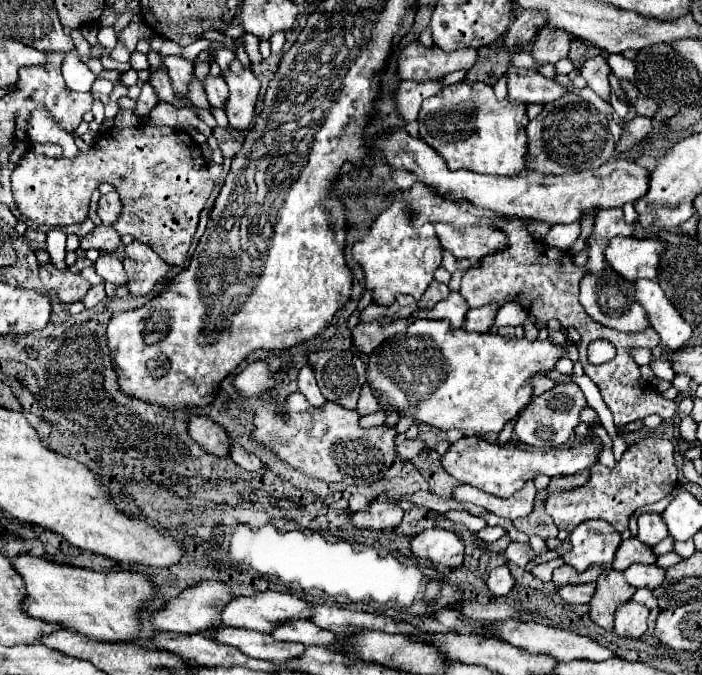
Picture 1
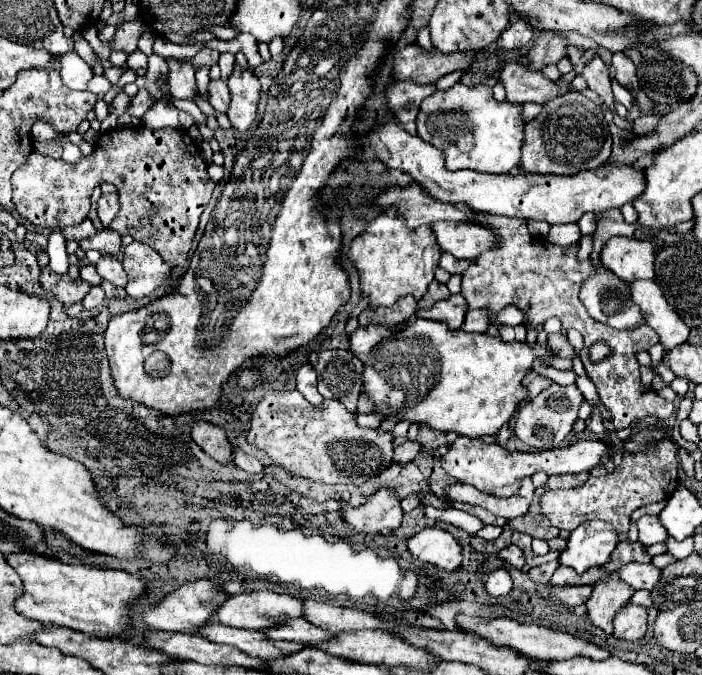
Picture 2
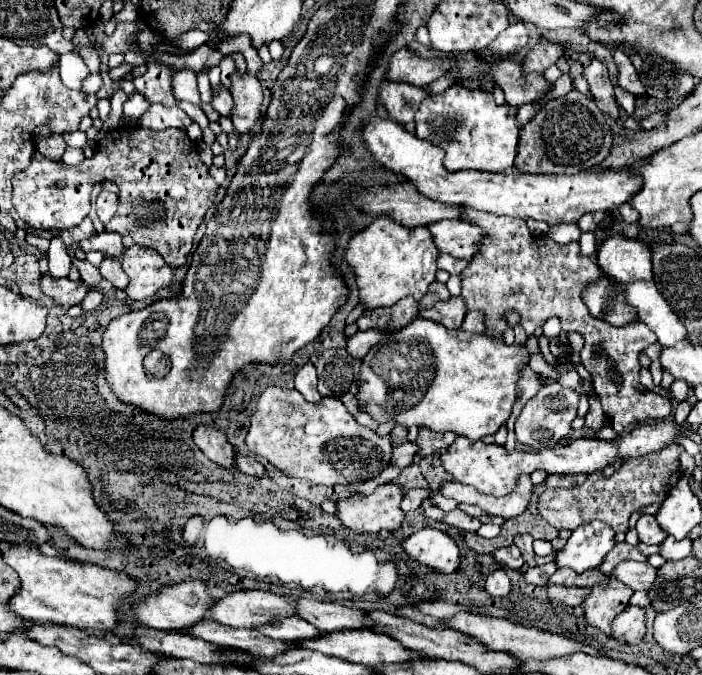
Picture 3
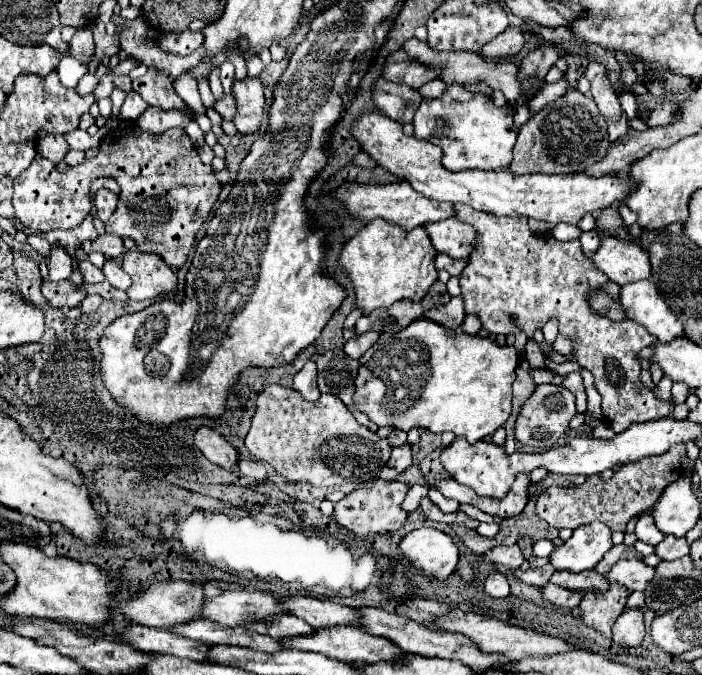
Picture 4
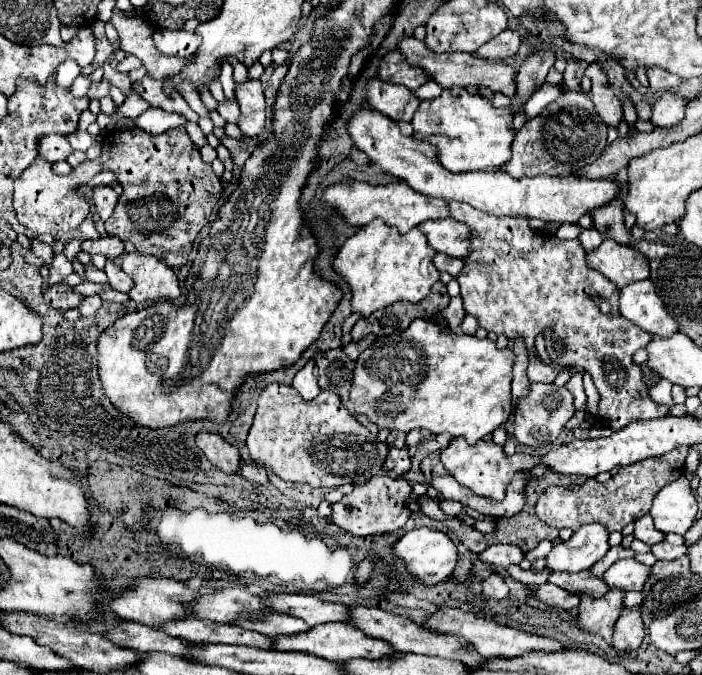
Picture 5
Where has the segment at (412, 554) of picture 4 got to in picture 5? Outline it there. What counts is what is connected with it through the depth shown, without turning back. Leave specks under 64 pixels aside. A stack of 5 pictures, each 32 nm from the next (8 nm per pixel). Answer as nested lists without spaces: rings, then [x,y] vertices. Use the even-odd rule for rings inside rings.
[[[434,528],[406,532],[394,544],[394,554],[402,558],[406,568],[426,586],[446,580],[458,562],[458,550],[450,536]]]

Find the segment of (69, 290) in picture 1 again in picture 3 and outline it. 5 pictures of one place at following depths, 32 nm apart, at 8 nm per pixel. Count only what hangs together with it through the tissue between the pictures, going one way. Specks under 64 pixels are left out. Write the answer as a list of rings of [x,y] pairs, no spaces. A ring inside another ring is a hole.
[[[42,274],[40,286],[44,294],[48,294],[56,304],[64,308],[80,304],[90,290],[90,286],[84,282],[72,282],[70,278],[52,278],[50,274]]]

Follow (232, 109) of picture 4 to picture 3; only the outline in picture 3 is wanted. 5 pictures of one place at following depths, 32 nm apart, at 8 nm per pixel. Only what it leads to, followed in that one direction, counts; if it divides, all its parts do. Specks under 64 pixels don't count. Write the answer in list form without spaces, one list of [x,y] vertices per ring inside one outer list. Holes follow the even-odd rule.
[[[220,84],[218,90],[212,88],[212,102],[210,102],[210,104],[212,104],[212,108],[214,108],[218,114],[228,116],[228,110],[232,108],[232,96],[230,96],[228,88],[224,88],[222,84]]]

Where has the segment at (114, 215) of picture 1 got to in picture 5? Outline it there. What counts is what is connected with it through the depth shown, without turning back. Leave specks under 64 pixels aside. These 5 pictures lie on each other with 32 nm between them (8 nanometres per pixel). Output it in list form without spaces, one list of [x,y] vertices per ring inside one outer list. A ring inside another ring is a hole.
[[[100,186],[100,188],[92,190],[92,202],[96,206],[96,212],[98,212],[100,220],[106,222],[110,218],[110,214],[114,212],[114,206],[118,202],[118,194],[108,186]]]

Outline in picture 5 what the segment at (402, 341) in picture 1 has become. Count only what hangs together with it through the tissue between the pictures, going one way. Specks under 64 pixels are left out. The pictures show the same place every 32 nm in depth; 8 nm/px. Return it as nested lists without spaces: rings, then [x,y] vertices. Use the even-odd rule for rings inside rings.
[[[414,320],[404,332],[396,336],[378,338],[368,350],[364,350],[356,362],[356,376],[352,380],[350,408],[358,414],[366,414],[378,428],[410,432],[414,428],[426,432],[450,432],[452,436],[464,436],[468,444],[476,444],[486,434],[492,434],[502,426],[512,408],[512,348],[496,348],[490,338],[476,338],[468,334],[456,334],[438,326],[432,320]]]

